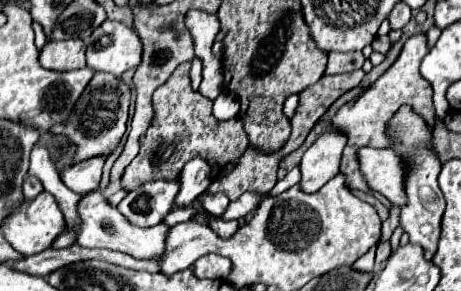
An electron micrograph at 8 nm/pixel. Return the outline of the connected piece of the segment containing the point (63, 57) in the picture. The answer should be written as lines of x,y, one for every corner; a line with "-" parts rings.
50,40
40,50
40,64
48,70
76,70
86,66
86,44
82,40

